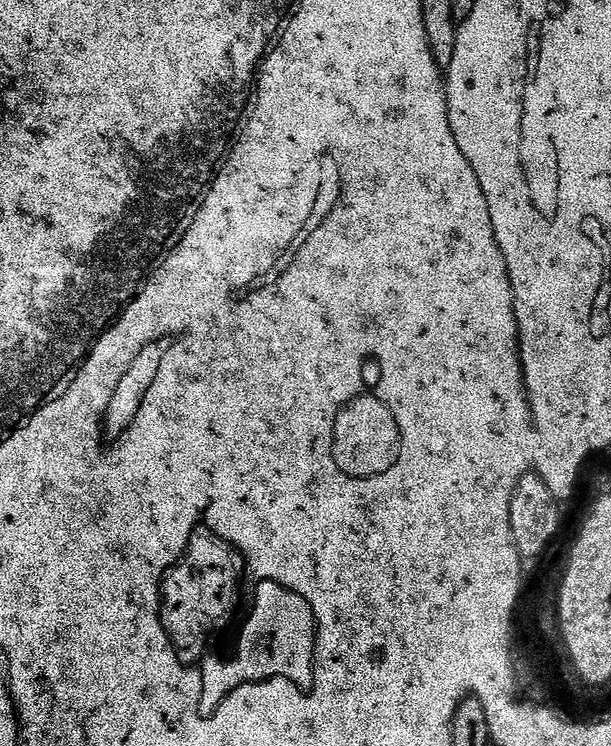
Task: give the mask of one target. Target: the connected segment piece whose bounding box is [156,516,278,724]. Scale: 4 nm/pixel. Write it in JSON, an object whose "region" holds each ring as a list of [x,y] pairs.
{"region":[[[204,516],[188,528],[188,540],[184,540],[180,556],[160,572],[160,580],[156,580],[156,624],[160,624],[160,632],[164,632],[164,640],[168,640],[172,656],[176,656],[176,664],[200,680],[196,720],[204,720],[204,724],[216,720],[216,716],[204,716],[202,712],[206,696],[206,666],[212,660],[224,664],[226,660],[240,660],[236,648],[244,634],[242,626],[254,604],[258,600],[268,600],[276,610],[278,592],[272,582],[272,576],[256,576],[256,572],[252,572],[252,556],[248,556],[236,540],[228,540],[216,524],[208,524]]]}

